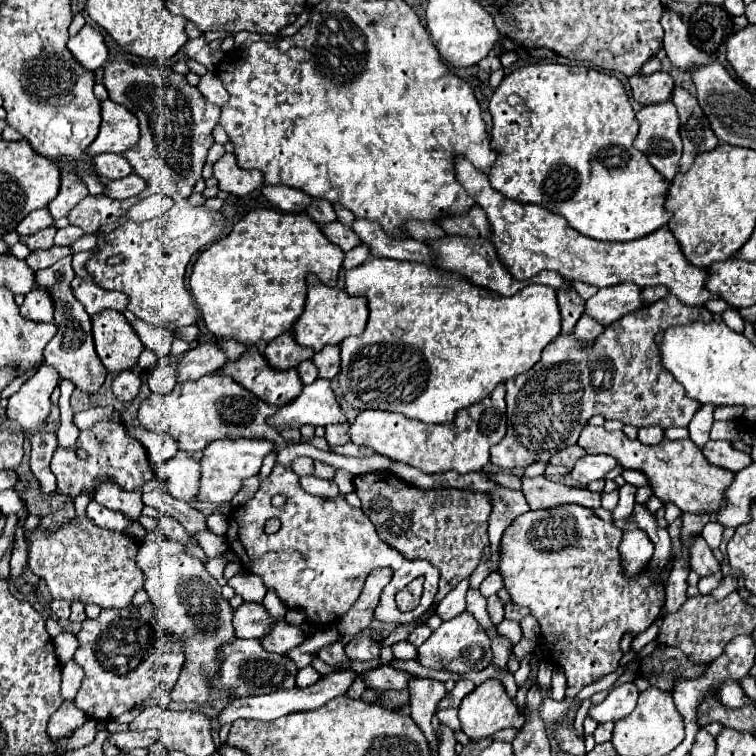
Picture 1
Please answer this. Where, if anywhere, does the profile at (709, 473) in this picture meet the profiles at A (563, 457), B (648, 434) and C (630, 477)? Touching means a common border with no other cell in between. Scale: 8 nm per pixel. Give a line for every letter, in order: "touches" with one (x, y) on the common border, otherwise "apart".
A: touches (581, 447)
B: touches (648, 444)
C: touches (642, 473)

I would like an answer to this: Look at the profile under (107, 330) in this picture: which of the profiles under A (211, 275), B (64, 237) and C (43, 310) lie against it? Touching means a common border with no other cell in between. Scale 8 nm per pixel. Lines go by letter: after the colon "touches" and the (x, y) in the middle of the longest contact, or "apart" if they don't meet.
A: apart
B: apart
C: apart

